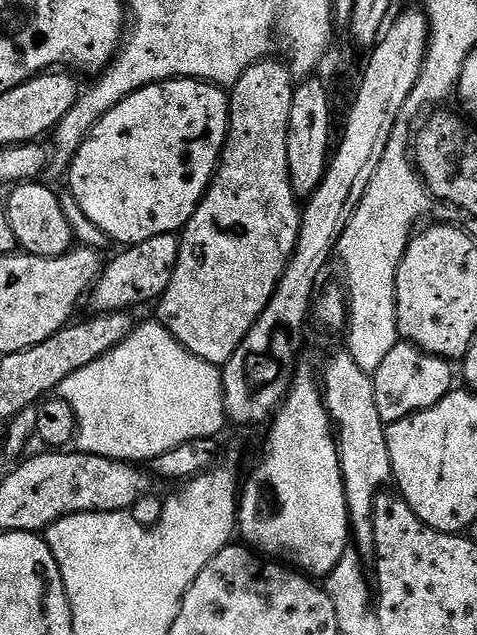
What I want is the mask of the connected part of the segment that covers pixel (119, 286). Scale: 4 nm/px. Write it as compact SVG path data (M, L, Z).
M178 234L155 235L155 239L147 239L147 243L128 246L113 262L102 268L101 276L98 277L96 285L91 290L93 297L94 314L99 313L123 313L136 310L136 305L145 305L160 301L161 296L167 291L171 283L171 275L175 275L175 263L179 263L179 251L181 250L181 239Z

